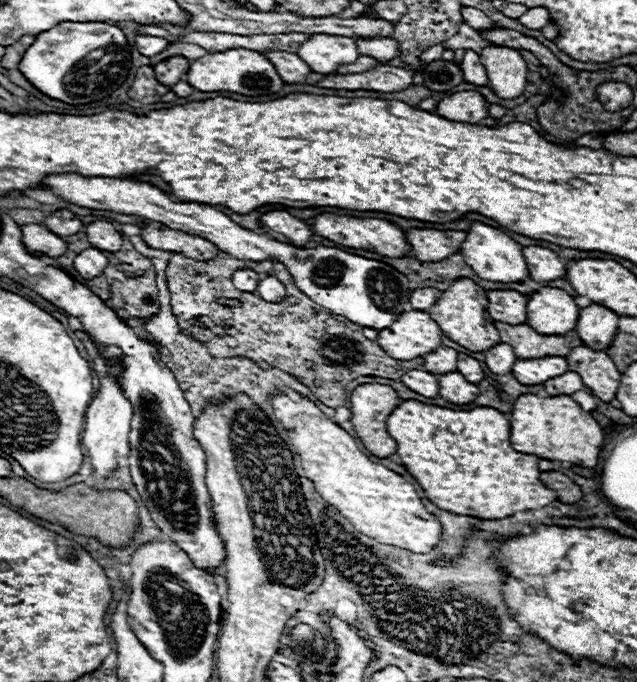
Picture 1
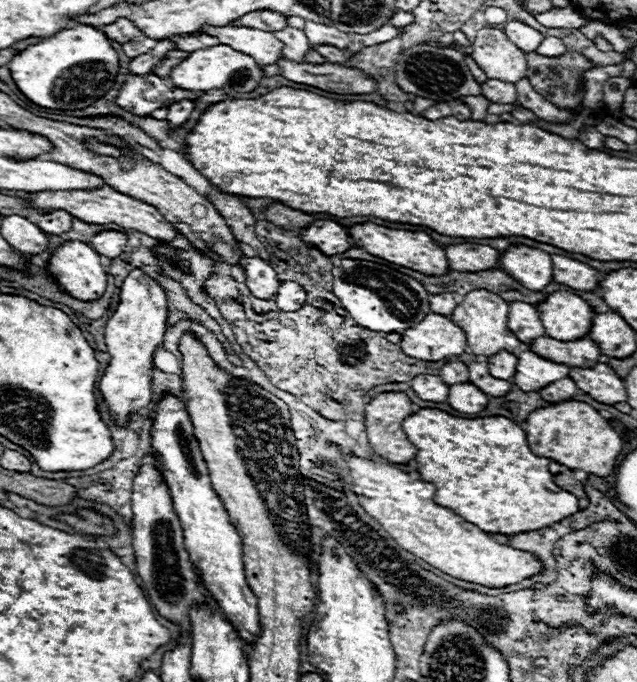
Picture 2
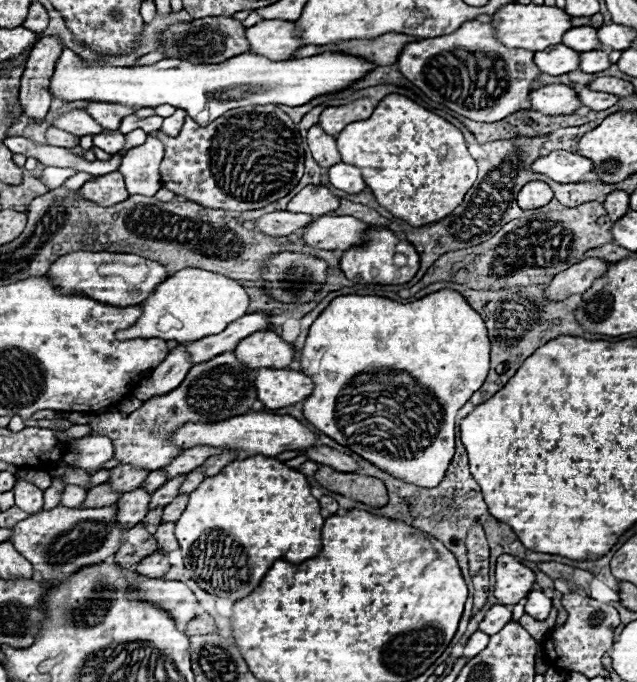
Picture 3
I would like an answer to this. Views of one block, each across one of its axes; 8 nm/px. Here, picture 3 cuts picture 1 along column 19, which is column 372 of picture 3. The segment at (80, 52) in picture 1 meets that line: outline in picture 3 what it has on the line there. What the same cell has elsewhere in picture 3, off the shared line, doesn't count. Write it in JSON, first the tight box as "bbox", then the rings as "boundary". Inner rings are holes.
{"bbox":[50,48,374,126],"boundary":[[[64,48],[58,58],[56,70],[50,78],[50,94],[62,102],[92,100],[122,104],[128,108],[156,108],[160,104],[170,104],[184,108],[190,118],[200,126],[210,124],[224,112],[240,106],[266,106],[266,104],[286,104],[302,106],[316,96],[338,92],[352,82],[360,80],[364,74],[374,70],[372,62],[348,54],[320,54],[300,60],[274,62],[258,54],[240,54],[222,64],[190,64],[180,58],[166,58],[150,66],[110,66],[100,62],[86,62],[82,56]]]}

